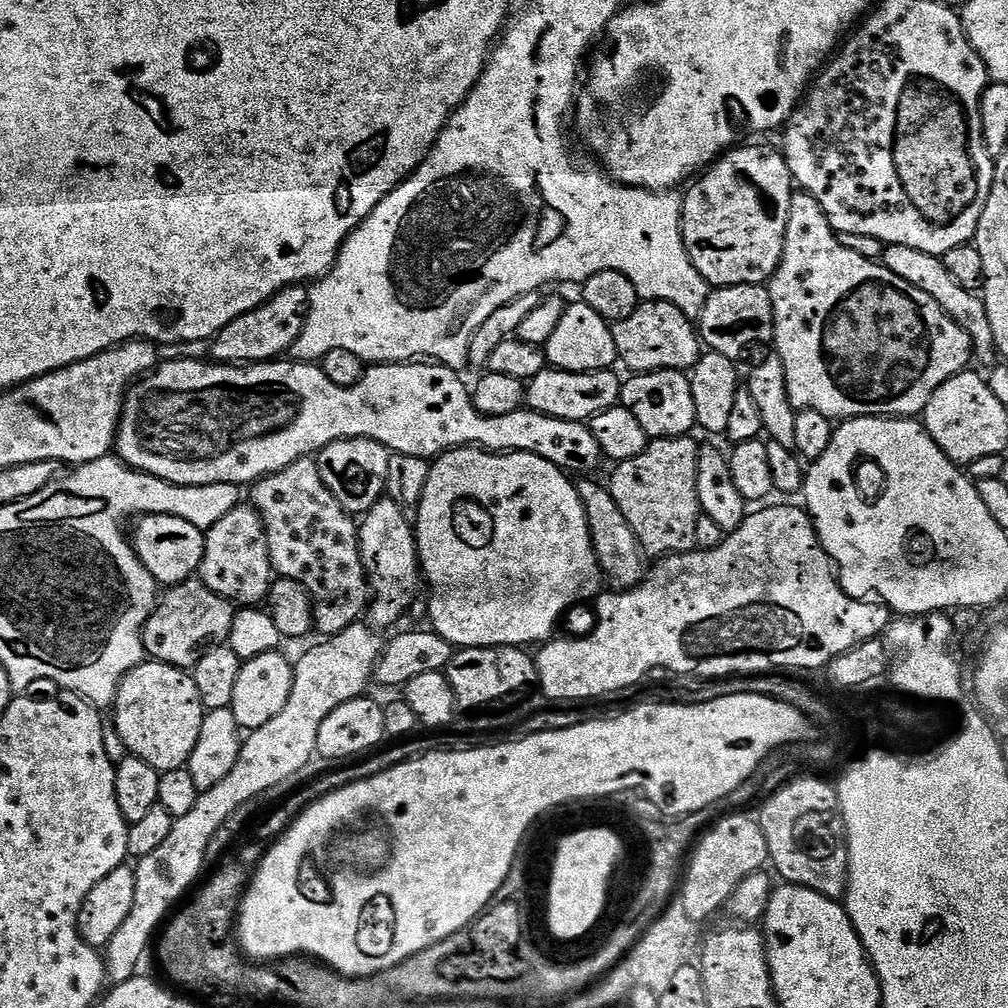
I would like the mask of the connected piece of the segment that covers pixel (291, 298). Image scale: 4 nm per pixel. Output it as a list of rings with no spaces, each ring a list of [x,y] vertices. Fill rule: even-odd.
[[[291,284],[278,294],[274,294],[262,306],[234,318],[213,336],[210,341],[210,356],[218,364],[262,364],[287,357],[293,351],[306,326],[310,292],[304,284]]]

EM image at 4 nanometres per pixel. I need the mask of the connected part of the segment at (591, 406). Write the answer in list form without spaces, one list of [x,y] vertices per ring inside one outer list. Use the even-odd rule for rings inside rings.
[[[548,366],[543,372],[539,372],[534,379],[526,384],[526,404],[533,412],[546,414],[550,418],[562,418],[563,420],[578,420],[591,422],[595,416],[602,414],[608,408],[615,408],[620,402],[621,377],[615,376],[615,371],[603,372],[563,372],[557,368]]]

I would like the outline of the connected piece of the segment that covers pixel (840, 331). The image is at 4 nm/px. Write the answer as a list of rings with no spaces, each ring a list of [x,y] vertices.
[[[806,191],[792,193],[782,258],[766,287],[774,306],[774,352],[782,358],[786,390],[799,411],[818,410],[818,414],[833,422],[863,416],[916,418],[942,382],[973,363],[970,334],[951,320],[930,294],[910,286],[883,263],[867,260],[842,246],[822,206]]]

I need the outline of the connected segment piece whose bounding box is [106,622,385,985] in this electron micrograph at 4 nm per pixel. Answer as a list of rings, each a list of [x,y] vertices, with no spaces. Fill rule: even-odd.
[[[357,622],[336,636],[321,639],[321,644],[314,645],[300,661],[297,659],[292,670],[294,686],[290,698],[286,698],[286,706],[282,706],[282,714],[270,718],[266,726],[247,733],[240,745],[238,762],[234,762],[234,770],[230,770],[218,786],[201,792],[190,814],[173,819],[170,838],[166,838],[154,854],[146,854],[146,858],[138,861],[135,865],[134,907],[130,909],[126,922],[122,922],[118,934],[110,938],[106,949],[106,976],[113,985],[137,975],[136,963],[143,958],[148,943],[151,940],[153,943],[154,933],[201,879],[200,871],[208,860],[208,843],[210,838],[214,838],[214,830],[218,830],[218,826],[222,826],[222,822],[226,822],[242,802],[250,802],[250,798],[255,796],[263,797],[264,792],[286,783],[303,768],[305,771],[316,756],[316,735],[322,722],[326,722],[328,715],[338,710],[338,706],[359,700],[367,693],[364,691],[368,683],[373,683],[376,664],[384,651],[385,641],[380,640],[380,636],[377,629]]]

